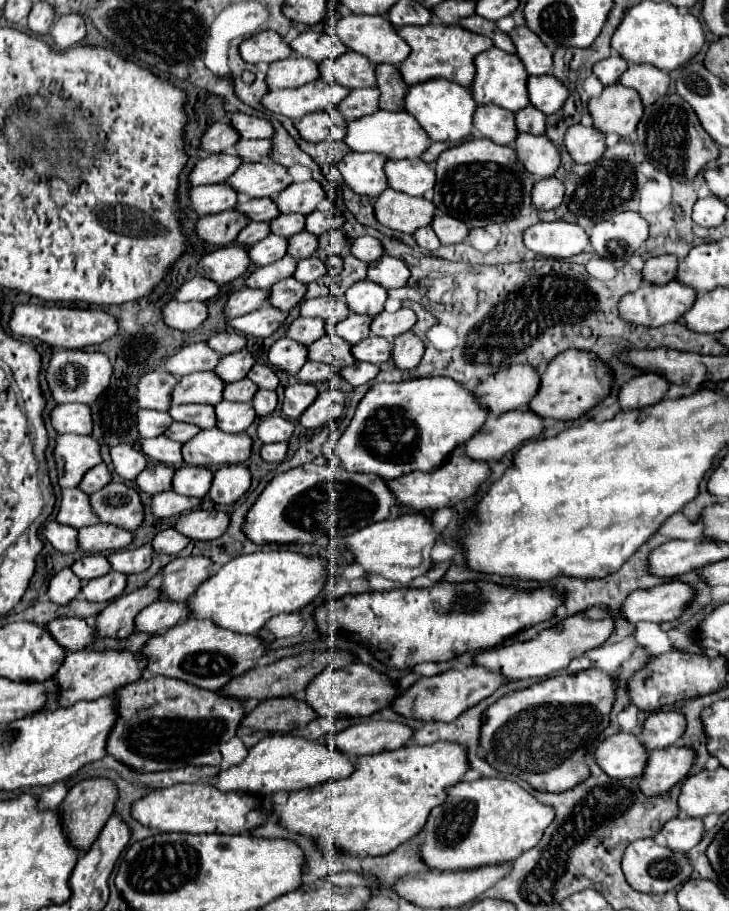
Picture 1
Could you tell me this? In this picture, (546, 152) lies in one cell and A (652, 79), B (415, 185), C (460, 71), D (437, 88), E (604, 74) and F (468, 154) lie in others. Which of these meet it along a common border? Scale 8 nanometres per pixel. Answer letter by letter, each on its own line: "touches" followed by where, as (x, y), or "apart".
A: apart
B: apart
C: apart
D: apart
E: apart
F: touches (520, 161)

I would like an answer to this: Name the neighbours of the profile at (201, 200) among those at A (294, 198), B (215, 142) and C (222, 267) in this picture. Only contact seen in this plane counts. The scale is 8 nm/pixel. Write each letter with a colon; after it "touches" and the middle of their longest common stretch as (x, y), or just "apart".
A: apart
B: apart
C: apart

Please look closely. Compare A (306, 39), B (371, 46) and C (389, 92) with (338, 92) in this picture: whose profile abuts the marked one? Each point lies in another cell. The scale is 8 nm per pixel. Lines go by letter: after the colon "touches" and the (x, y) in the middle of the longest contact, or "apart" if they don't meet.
A: apart
B: apart
C: apart

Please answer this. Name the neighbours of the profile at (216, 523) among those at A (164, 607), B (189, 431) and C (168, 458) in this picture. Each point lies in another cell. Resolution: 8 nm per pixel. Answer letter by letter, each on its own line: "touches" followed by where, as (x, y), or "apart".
A: apart
B: apart
C: apart

